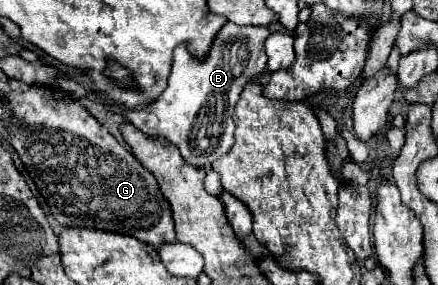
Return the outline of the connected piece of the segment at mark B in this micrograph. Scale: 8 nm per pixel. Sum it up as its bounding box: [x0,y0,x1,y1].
[125,23,267,167]

